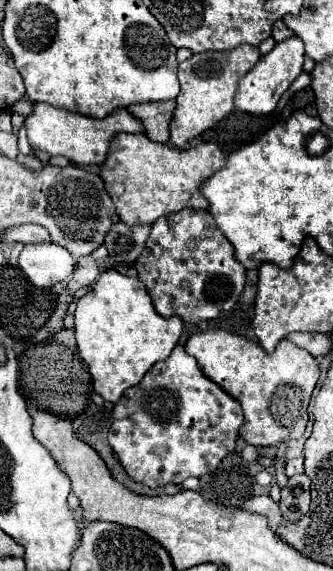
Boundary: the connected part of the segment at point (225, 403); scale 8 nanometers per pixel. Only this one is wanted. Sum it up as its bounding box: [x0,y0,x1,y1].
[108,345,244,487]

